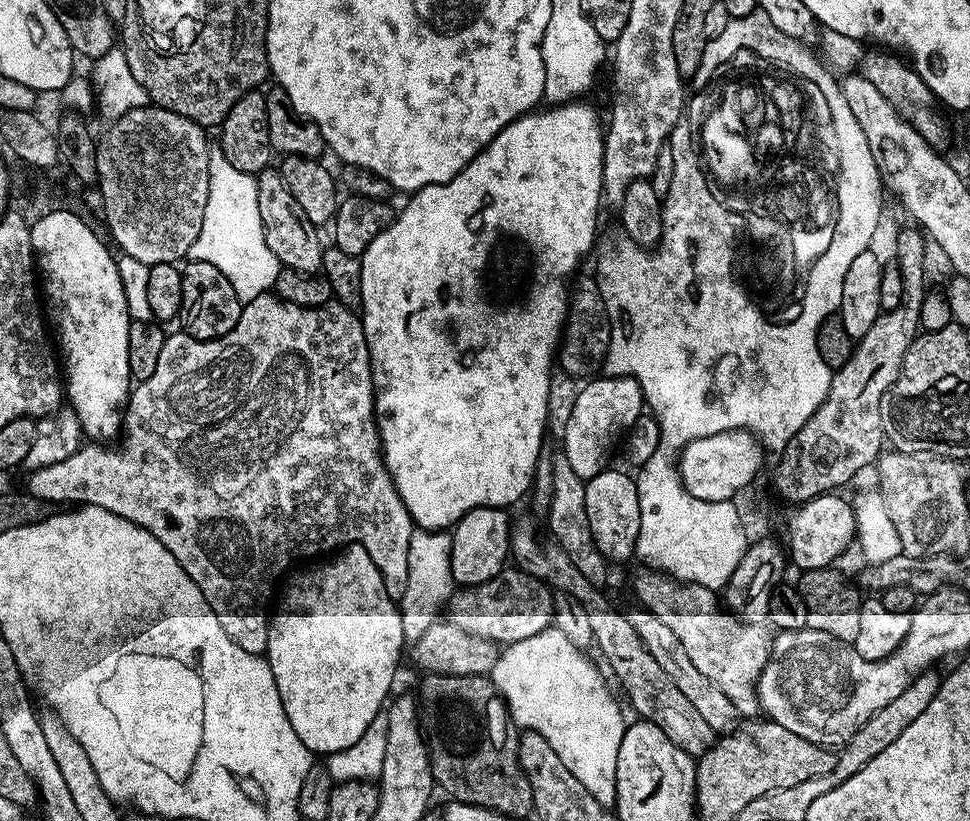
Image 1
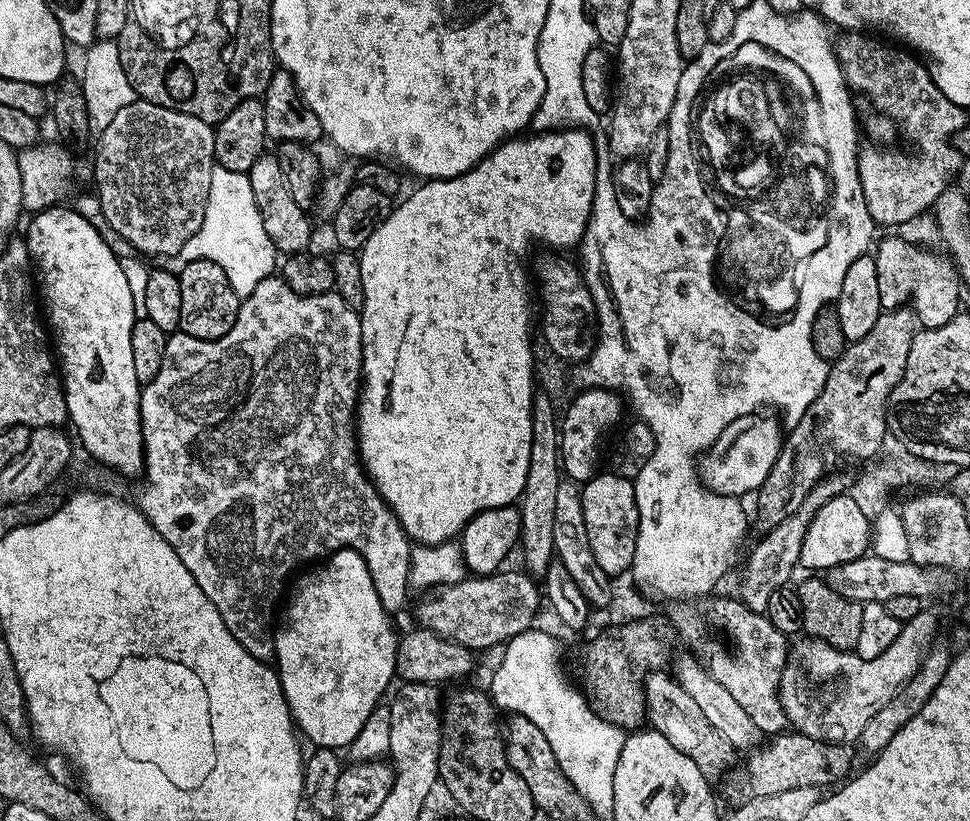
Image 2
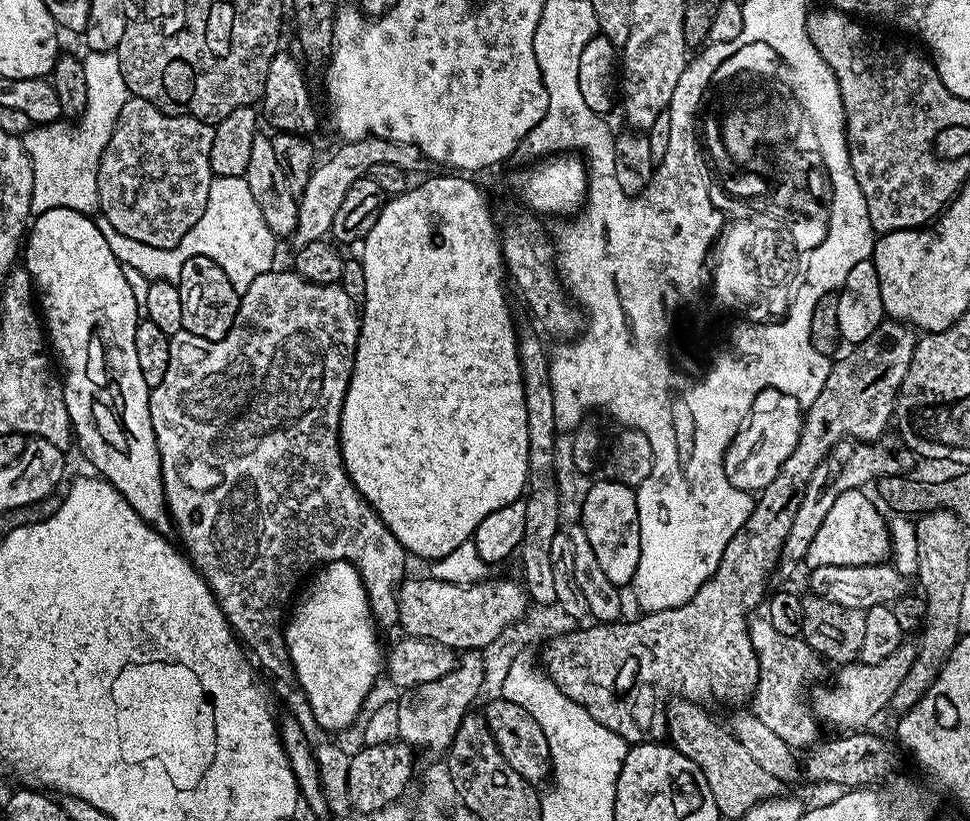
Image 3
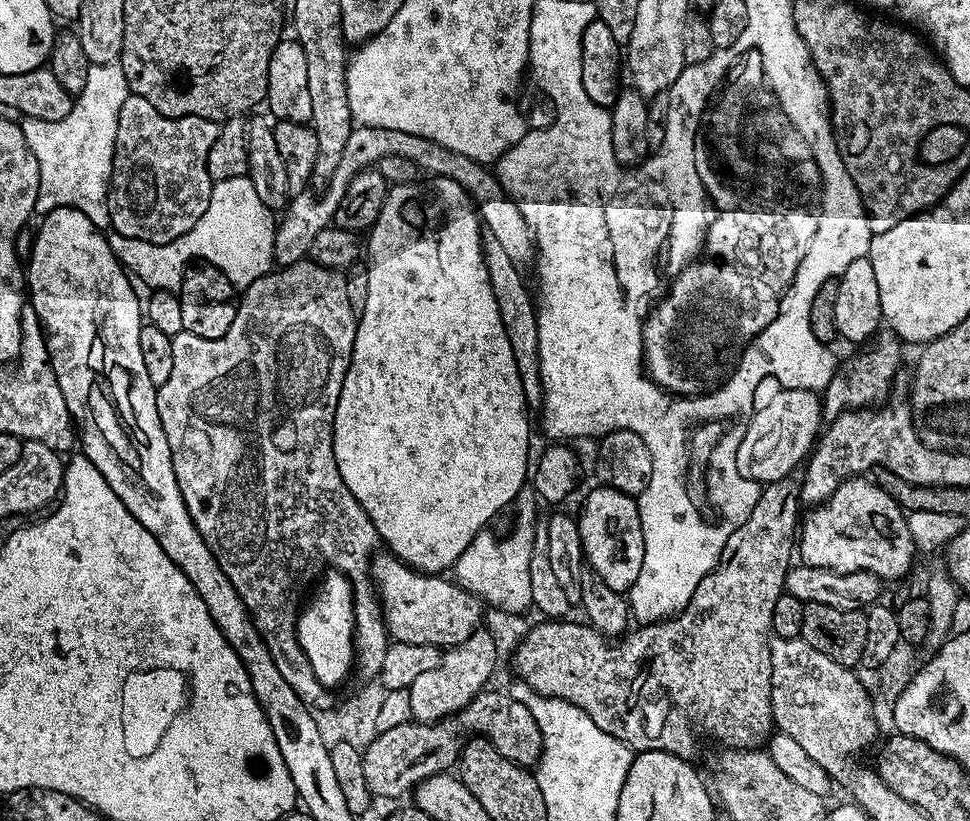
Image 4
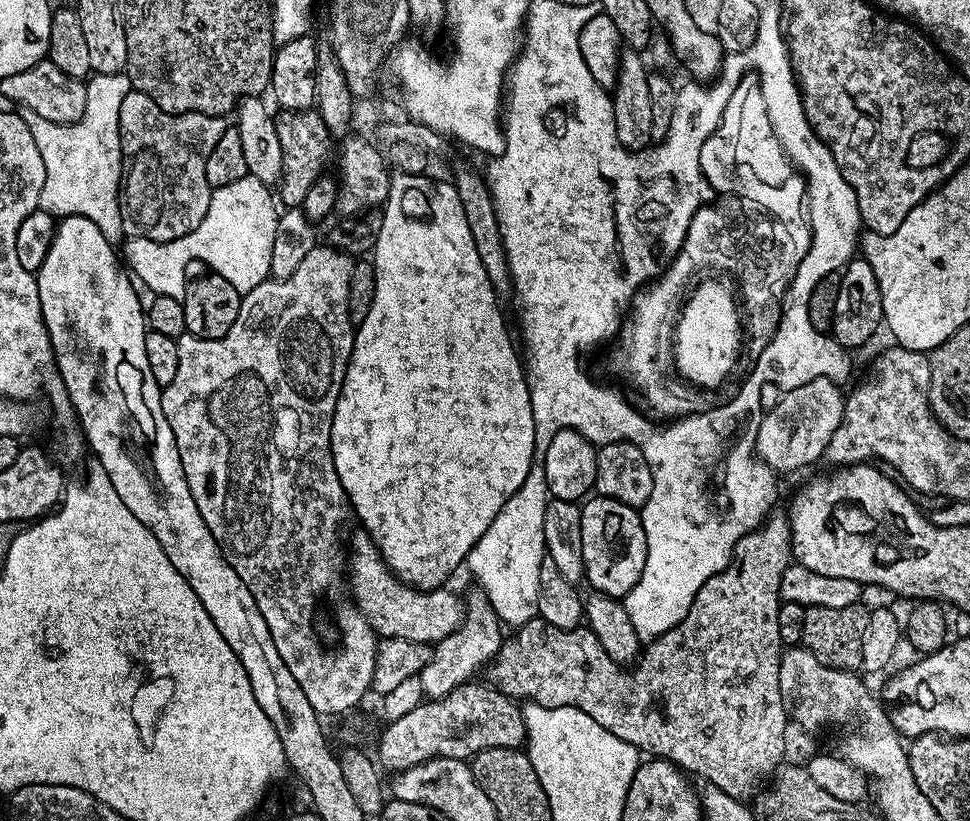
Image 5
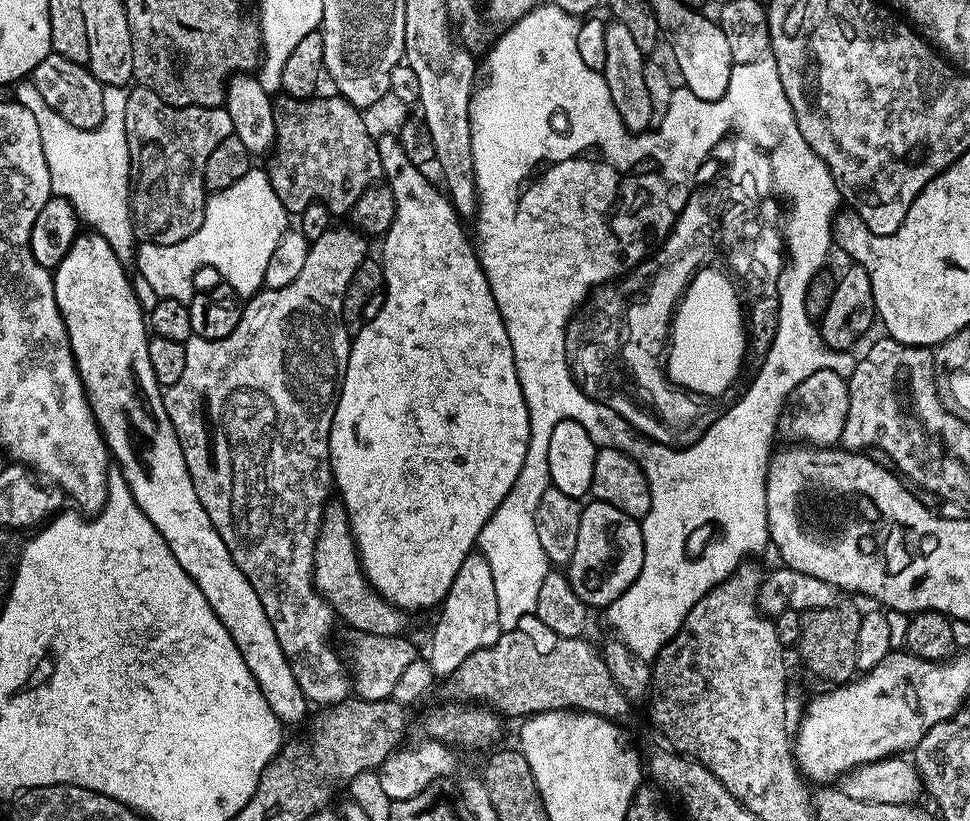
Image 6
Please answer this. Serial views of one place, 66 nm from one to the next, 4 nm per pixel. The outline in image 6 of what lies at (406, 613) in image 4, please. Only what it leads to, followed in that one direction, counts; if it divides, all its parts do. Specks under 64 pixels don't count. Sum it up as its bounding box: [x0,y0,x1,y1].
[312,498,409,636]

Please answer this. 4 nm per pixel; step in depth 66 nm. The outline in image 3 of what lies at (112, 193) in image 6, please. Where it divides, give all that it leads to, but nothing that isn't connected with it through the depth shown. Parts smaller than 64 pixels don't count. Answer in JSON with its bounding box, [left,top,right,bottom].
[24,51,130,214]

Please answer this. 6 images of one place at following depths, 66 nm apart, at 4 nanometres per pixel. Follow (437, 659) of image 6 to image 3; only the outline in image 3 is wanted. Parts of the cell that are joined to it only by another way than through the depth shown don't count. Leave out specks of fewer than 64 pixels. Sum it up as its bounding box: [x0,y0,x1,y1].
[399,650,483,753]

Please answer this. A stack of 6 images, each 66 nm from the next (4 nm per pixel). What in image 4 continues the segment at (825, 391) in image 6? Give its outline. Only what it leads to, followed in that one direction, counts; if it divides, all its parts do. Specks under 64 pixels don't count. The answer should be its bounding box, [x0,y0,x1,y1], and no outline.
[736,388,825,486]

